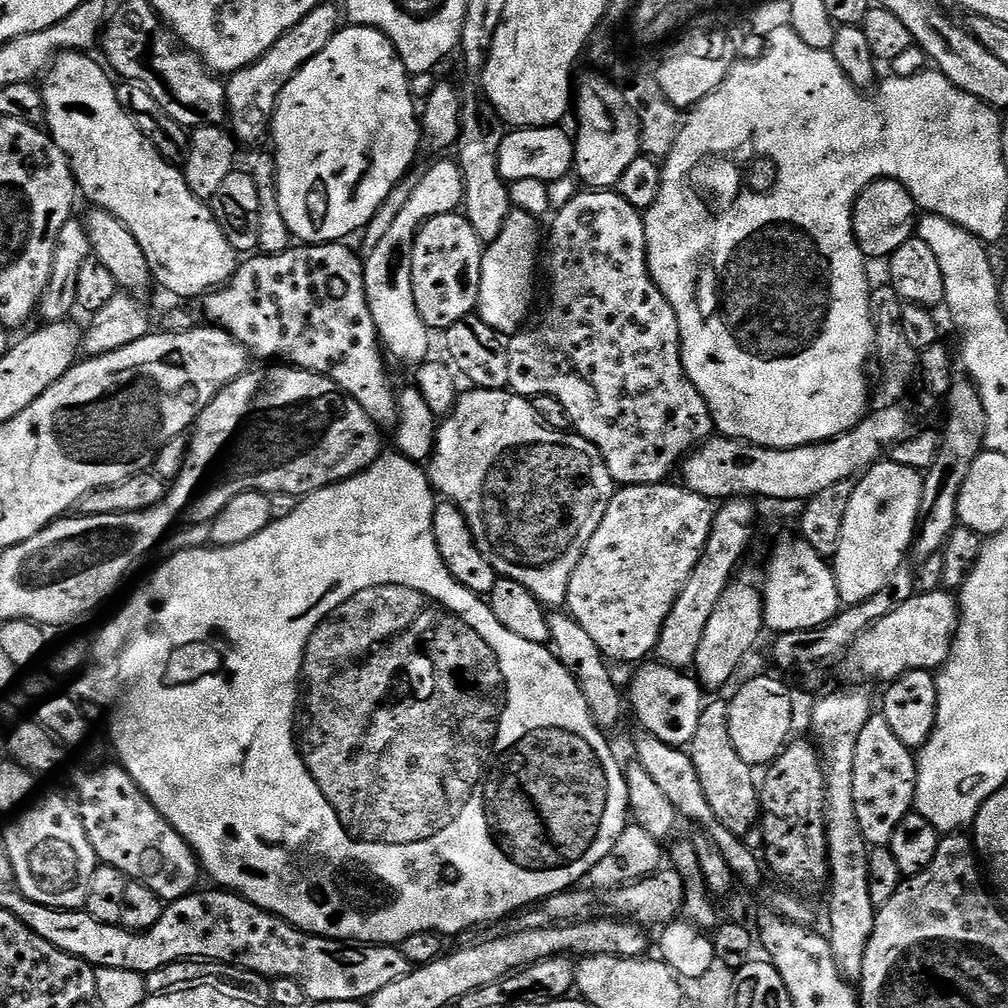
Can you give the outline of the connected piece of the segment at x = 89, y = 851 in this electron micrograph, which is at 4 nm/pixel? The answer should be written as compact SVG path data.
M60 796L34 801L5 830L4 844L12 863L15 887L26 898L51 908L80 910L87 905L90 878L94 878L98 861L73 801L71 804Z

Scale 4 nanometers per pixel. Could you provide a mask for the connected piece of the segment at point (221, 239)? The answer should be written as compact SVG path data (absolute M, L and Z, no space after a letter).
M61 52L53 59L47 69L46 75L43 77L43 80L45 79L44 84L42 83L44 118L47 131L50 133L52 141L64 151L64 157L66 157L68 164L72 168L72 177L75 178L77 189L82 193L83 199L85 196L90 202L89 205L114 214L114 218L118 218L118 222L122 222L122 226L126 226L126 230L130 230L130 234L134 234L134 238L138 238L138 246L142 246L142 254L146 254L146 262L152 271L153 281L157 285L161 284L166 291L173 292L176 296L203 297L205 294L227 284L228 279L236 273L238 253L232 249L230 242L226 242L226 234L222 234L222 226L218 226L211 207L205 201L198 199L188 189L188 183L184 180L183 171L173 161L165 160L160 151L146 138L146 134L142 134L142 130L138 130L138 126L126 114L126 110L122 110L122 106L116 101L116 84L113 77L106 71L105 65L99 59L97 59L98 61L91 60L90 57L91 55L83 52Z

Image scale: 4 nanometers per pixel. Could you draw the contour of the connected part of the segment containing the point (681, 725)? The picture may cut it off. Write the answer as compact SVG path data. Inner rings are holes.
M659 662L641 663L636 670L632 689L626 692L626 696L632 699L632 712L640 719L639 727L662 738L662 742L667 744L691 745L694 730L698 730L698 718L706 703L705 697L700 697L701 685L687 671Z

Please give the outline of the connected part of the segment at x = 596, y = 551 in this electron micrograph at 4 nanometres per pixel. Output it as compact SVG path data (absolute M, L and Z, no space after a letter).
M672 483L630 484L616 491L612 495L610 506L606 506L606 514L602 514L602 522L598 522L598 530L594 530L594 538L590 538L590 542L585 546L582 558L568 583L567 611L579 622L582 630L586 630L586 634L590 634L590 638L594 638L594 646L598 646L600 653L609 661L621 660L624 664L633 663L632 665L635 665L637 662L647 661L655 653L662 626L666 622L682 586L686 586L686 578L690 578L690 574L706 546L706 538L710 534L710 526L714 515L713 501L706 499L702 494L692 492L679 483L676 483L677 485Z

